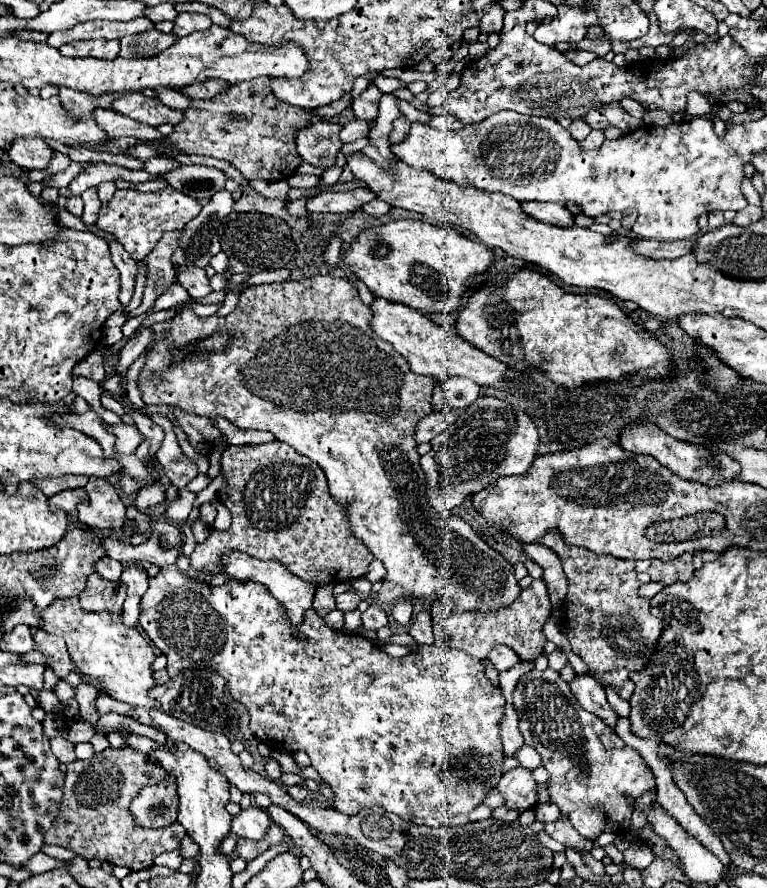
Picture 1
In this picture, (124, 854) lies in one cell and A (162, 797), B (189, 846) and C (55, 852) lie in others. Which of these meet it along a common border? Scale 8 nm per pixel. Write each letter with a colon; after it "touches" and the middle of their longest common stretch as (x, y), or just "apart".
A: touches (136, 796)
B: touches (181, 840)
C: touches (62, 846)

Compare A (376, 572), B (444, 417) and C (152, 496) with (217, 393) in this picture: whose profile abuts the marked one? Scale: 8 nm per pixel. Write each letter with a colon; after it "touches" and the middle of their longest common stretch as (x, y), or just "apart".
A: touches (383, 566)
B: touches (416, 426)
C: apart

